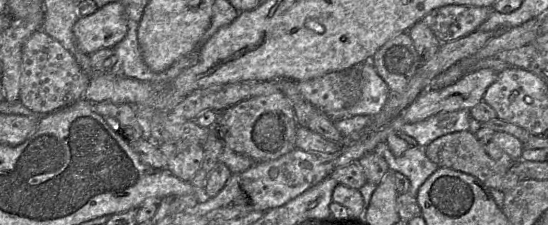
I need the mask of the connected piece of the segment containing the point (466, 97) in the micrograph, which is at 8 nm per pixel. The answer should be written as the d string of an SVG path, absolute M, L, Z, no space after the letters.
M482 68L466 73L455 83L440 89L426 89L396 117L403 123L415 123L429 118L439 112L471 109L483 100L487 88L496 80L497 72Z

